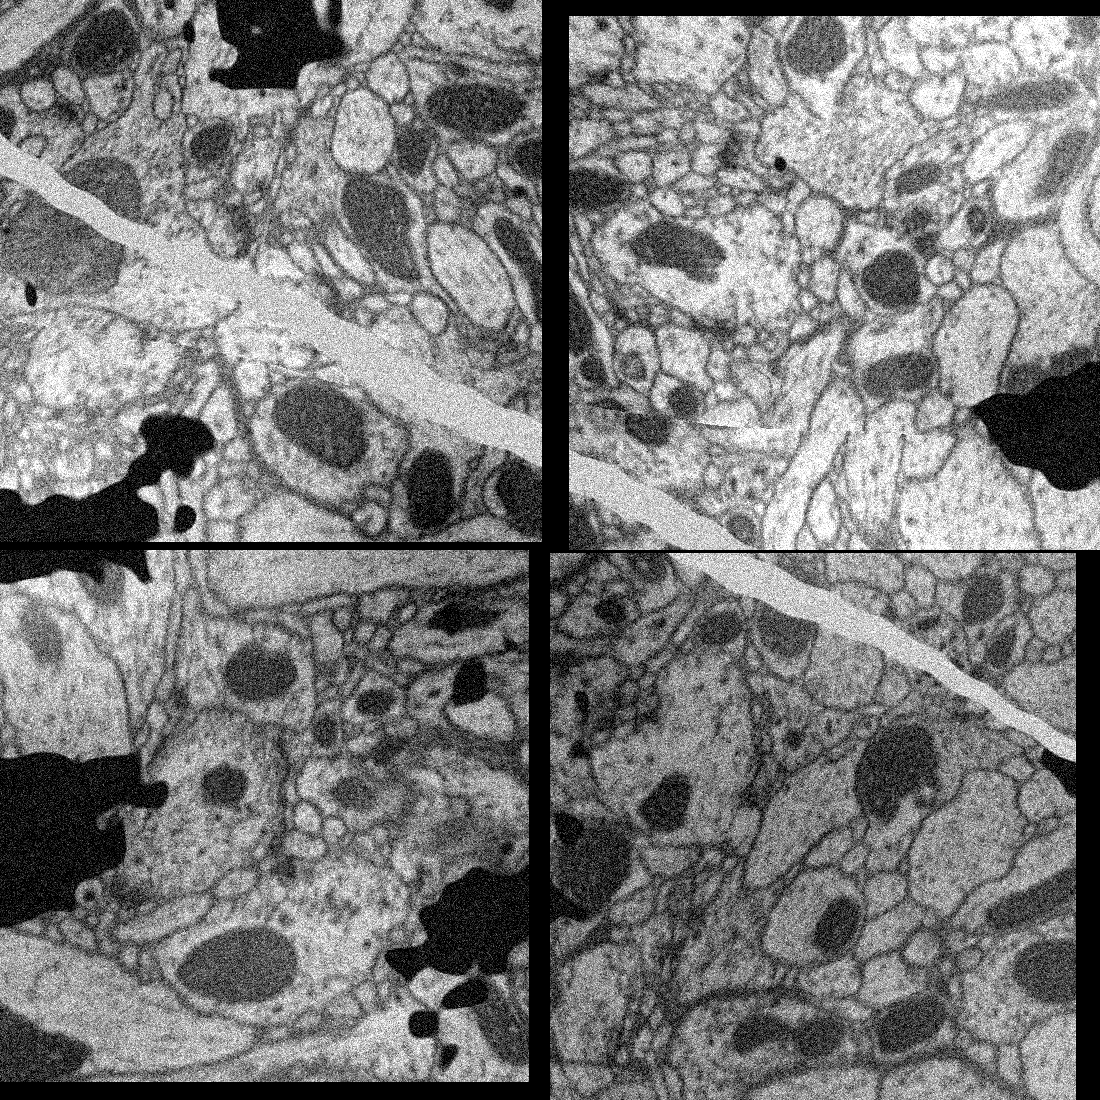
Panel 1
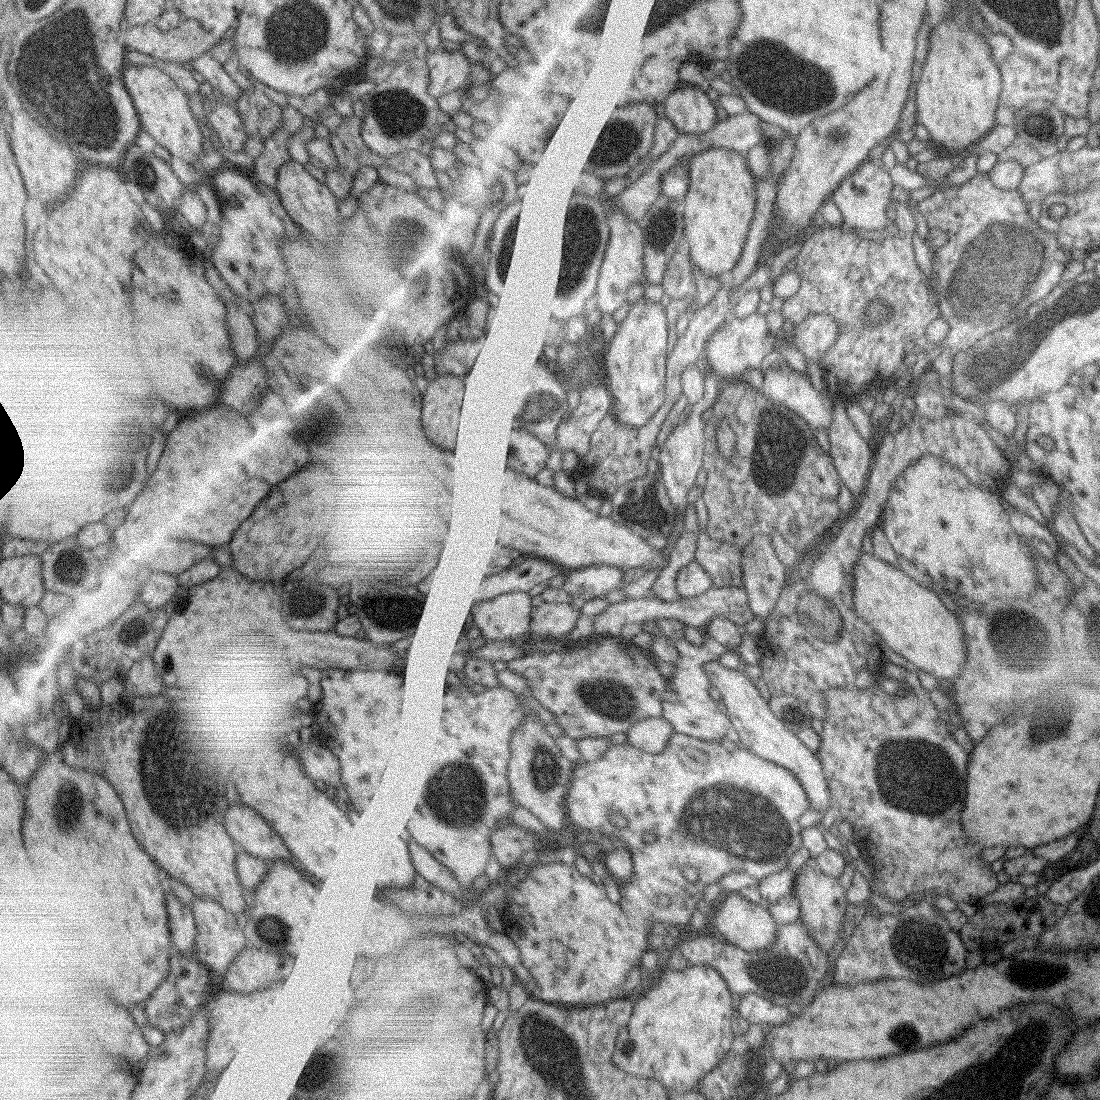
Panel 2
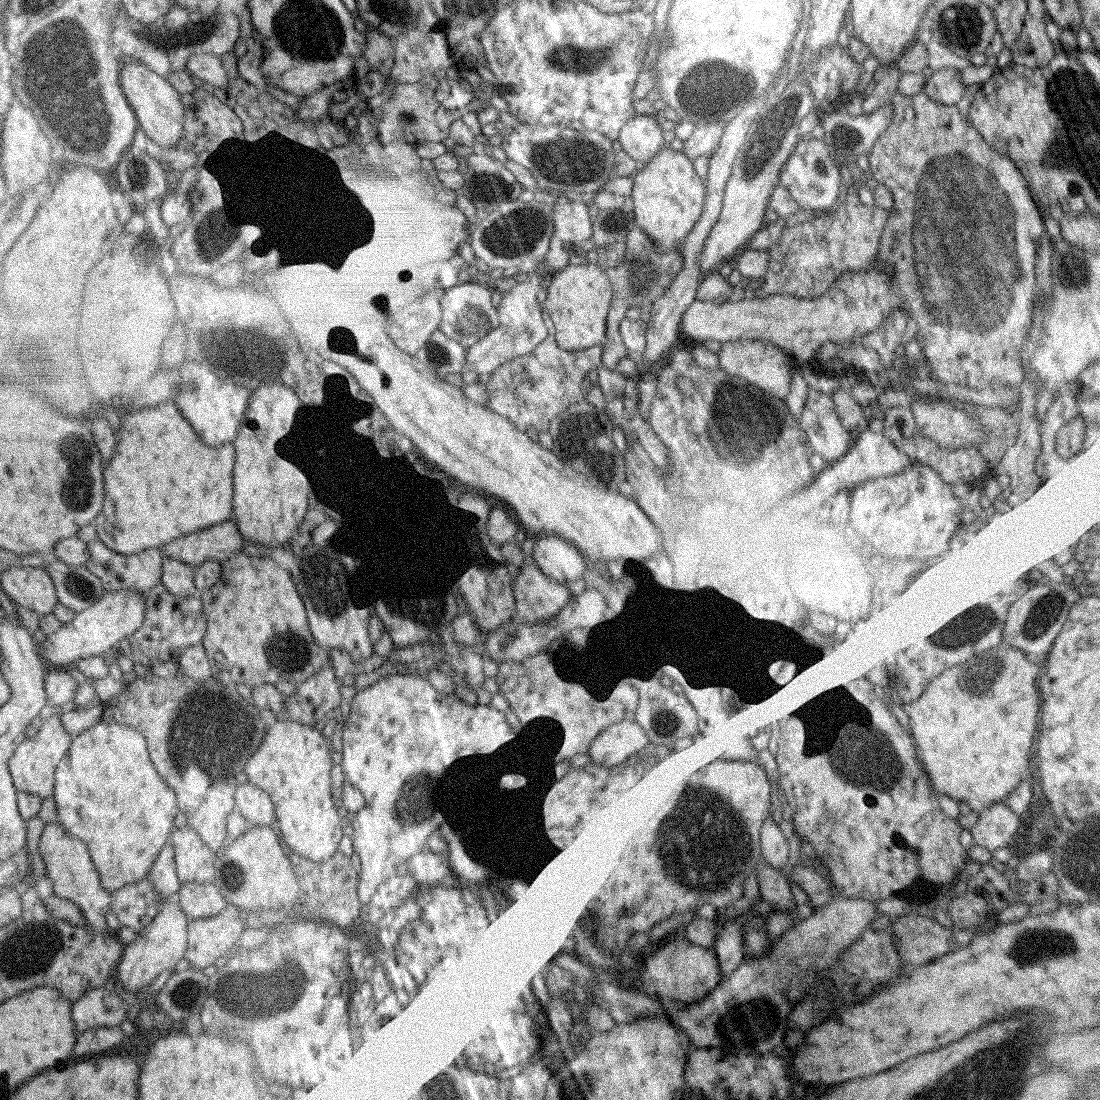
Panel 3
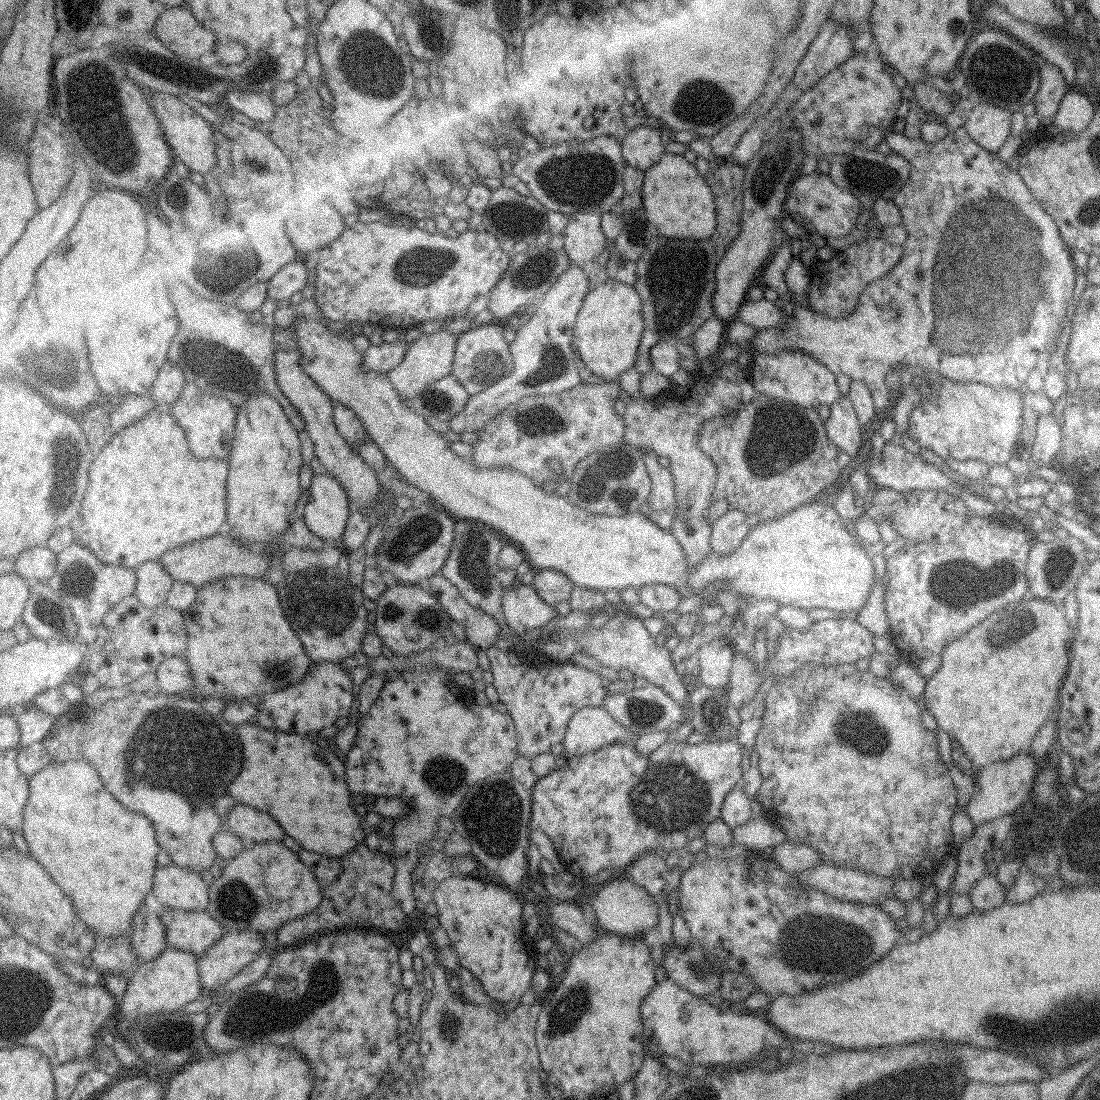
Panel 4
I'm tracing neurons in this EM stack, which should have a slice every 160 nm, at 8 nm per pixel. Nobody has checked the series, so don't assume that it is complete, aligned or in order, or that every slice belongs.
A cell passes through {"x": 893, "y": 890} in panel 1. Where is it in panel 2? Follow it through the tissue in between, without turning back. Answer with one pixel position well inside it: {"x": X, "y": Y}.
{"x": 218, "y": 938}

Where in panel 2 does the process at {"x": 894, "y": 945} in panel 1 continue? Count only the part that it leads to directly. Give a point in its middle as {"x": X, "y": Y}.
{"x": 252, "y": 971}

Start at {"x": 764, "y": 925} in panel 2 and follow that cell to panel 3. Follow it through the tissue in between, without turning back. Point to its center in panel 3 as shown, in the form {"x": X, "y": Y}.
{"x": 674, "y": 971}

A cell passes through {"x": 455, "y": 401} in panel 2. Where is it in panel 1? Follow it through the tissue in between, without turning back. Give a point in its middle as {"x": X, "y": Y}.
{"x": 683, "y": 353}

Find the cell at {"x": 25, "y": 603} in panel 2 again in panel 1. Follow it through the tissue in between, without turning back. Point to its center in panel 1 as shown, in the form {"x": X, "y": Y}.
{"x": 1054, "y": 618}

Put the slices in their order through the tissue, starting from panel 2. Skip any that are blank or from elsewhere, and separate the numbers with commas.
2, 3, 4, 1

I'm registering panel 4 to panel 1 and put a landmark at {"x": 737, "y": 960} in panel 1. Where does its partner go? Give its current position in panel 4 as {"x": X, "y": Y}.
{"x": 334, "y": 901}

